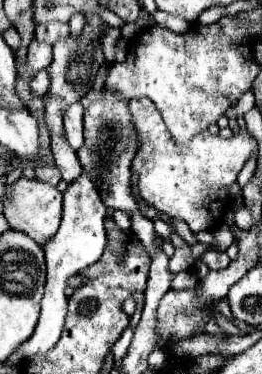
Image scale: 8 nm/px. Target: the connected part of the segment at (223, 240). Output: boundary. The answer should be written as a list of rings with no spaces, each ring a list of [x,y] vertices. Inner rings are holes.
[[[221,225],[219,229],[215,229],[213,235],[217,239],[217,249],[221,249],[221,251],[225,251],[233,243],[233,235],[231,235],[231,231],[229,231],[227,225]]]

